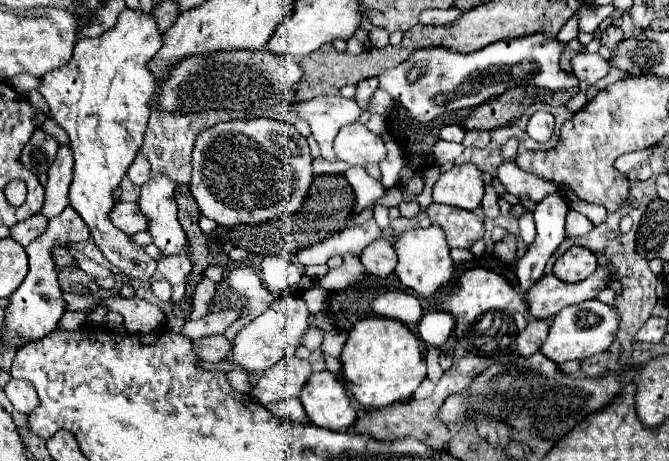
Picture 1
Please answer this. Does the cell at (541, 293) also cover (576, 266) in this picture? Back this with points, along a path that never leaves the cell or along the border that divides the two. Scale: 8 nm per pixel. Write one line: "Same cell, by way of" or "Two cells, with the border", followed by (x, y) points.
Two cells, with the border (553, 273), (560, 280), (568, 282), (568, 284), (575, 284), (590, 276), (591, 273), (594, 273), (600, 264)

